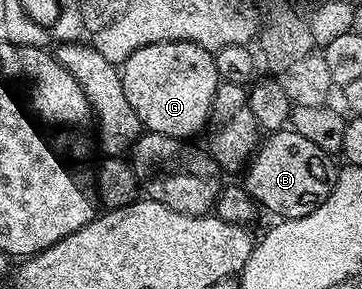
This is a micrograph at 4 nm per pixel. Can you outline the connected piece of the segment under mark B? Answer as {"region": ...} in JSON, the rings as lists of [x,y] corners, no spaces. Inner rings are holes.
{"region":[[[290,127],[269,133],[260,142],[256,154],[243,170],[242,184],[261,210],[269,209],[280,219],[310,215],[330,195],[334,169],[328,166],[329,154],[323,153],[310,139],[298,135]]]}

